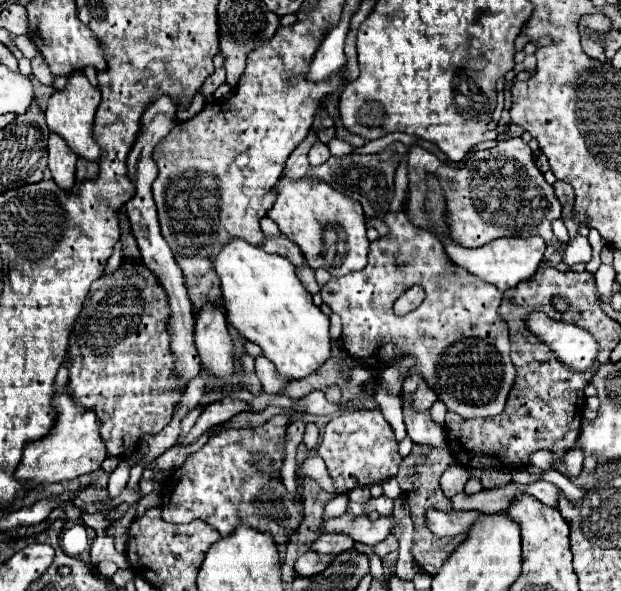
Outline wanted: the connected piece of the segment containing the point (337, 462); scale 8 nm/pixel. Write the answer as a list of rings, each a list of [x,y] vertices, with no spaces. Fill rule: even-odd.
[[[343,410],[339,416],[331,418],[325,426],[323,440],[315,448],[329,468],[335,480],[337,492],[351,492],[357,486],[371,486],[393,478],[399,470],[401,456],[397,452],[397,440],[393,428],[387,424],[379,410]]]

